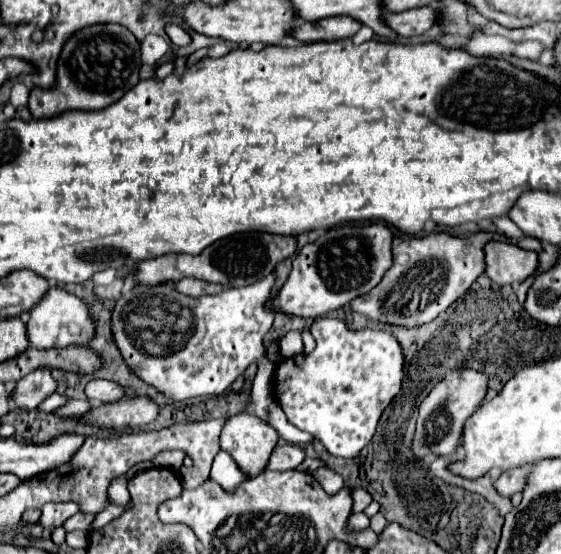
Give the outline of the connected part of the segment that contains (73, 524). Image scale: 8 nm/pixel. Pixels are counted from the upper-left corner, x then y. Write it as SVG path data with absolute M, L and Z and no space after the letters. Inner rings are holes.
M78 512L78 514L70 516L70 518L64 522L64 528L66 528L66 532L72 532L72 530L88 530L88 526L90 526L92 520L94 520L92 514L82 514L82 512Z

